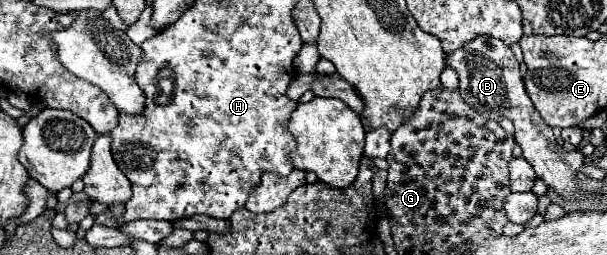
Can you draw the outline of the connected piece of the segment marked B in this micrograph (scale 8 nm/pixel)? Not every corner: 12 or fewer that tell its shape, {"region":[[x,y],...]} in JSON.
{"region":[[477,35],[447,65],[481,115],[515,125],[537,177],[587,201],[581,151],[557,145],[509,45]]}

